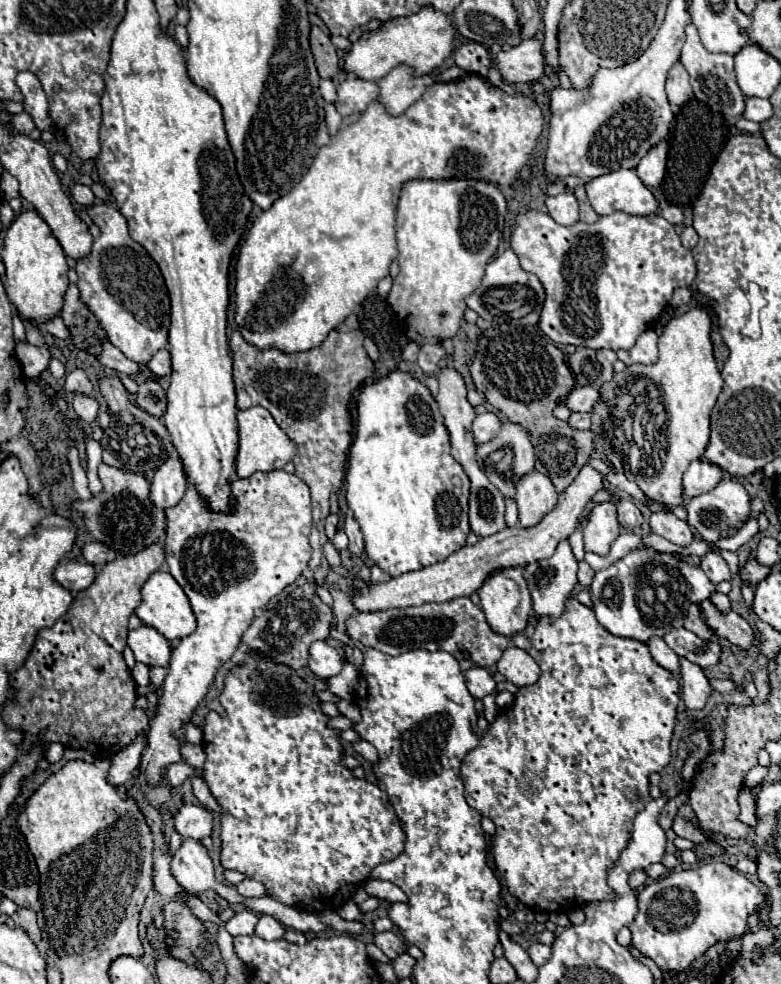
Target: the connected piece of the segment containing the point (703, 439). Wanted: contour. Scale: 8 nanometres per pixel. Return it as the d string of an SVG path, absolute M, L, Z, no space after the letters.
M691 308L683 316L673 318L659 336L659 362L653 366L635 364L625 372L615 374L601 386L601 398L593 408L593 430L597 432L597 448L609 456L609 460L623 468L629 480L633 480L649 498L655 498L669 506L683 504L681 476L689 462L703 456L709 444L709 414L723 388L723 378L713 358L713 346L709 338L711 316L703 308Z

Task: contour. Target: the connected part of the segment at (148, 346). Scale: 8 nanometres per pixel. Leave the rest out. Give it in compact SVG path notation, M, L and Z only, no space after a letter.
M95 204L87 212L101 228L101 236L95 238L91 256L77 260L75 270L79 274L77 286L81 290L81 300L101 320L113 346L129 360L147 364L157 350L167 346L171 306L163 274L145 248L129 236L127 222L119 210L107 204Z

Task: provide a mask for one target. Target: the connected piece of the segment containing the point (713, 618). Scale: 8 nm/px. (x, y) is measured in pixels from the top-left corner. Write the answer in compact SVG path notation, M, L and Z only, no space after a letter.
M709 600L701 602L701 612L703 612L703 618L705 618L707 626L719 638L725 638L739 648L749 648L757 640L755 628L743 616L739 616L735 612L721 614L721 612L715 610L715 606Z

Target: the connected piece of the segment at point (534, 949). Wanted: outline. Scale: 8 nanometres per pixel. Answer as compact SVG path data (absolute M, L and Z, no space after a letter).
M533 942L527 952L529 952L531 960L535 962L535 966L543 966L551 958L551 946L545 946L541 942Z

